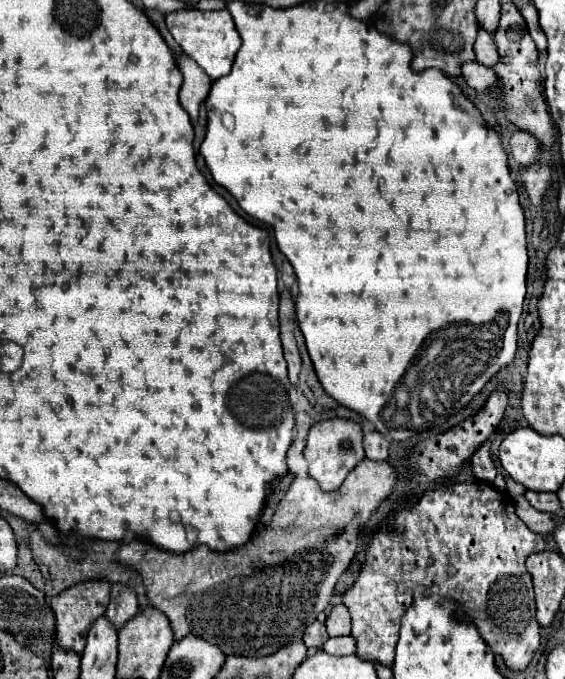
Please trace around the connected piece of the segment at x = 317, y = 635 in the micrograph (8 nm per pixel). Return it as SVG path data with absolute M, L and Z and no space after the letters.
M314 621L314 623L306 629L306 633L304 633L304 637L302 637L302 641L306 643L306 647L316 647L316 649L320 649L326 639L328 639L326 625L324 625L324 623L318 623L318 621Z

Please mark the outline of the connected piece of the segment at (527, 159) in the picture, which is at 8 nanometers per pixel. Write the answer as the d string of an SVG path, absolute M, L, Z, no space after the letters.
M514 131L512 133L510 151L512 151L512 157L516 159L518 165L532 163L538 157L538 149L540 149L540 143L530 133L524 133L524 131Z

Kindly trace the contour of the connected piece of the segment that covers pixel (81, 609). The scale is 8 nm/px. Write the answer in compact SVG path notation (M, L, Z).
M88 581L70 587L68 591L52 597L52 611L56 615L56 647L58 649L70 649L74 653L82 653L86 645L88 629L92 627L94 619L100 619L106 613L110 601L110 585L106 581Z

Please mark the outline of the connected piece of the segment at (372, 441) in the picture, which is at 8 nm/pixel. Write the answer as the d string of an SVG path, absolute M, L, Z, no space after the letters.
M378 431L364 433L364 451L366 451L368 459L384 461L388 457L388 445L390 445L390 441L386 437L382 437Z

